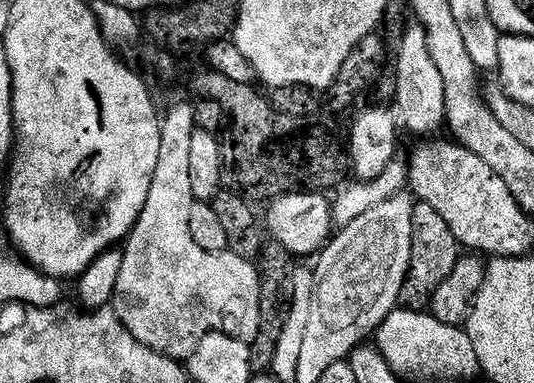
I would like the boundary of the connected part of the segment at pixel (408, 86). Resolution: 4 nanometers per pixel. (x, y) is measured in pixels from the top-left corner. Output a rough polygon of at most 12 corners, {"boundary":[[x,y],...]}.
{"boundary":[[422,25],[396,54],[394,102],[404,128],[445,123],[444,80]]}

